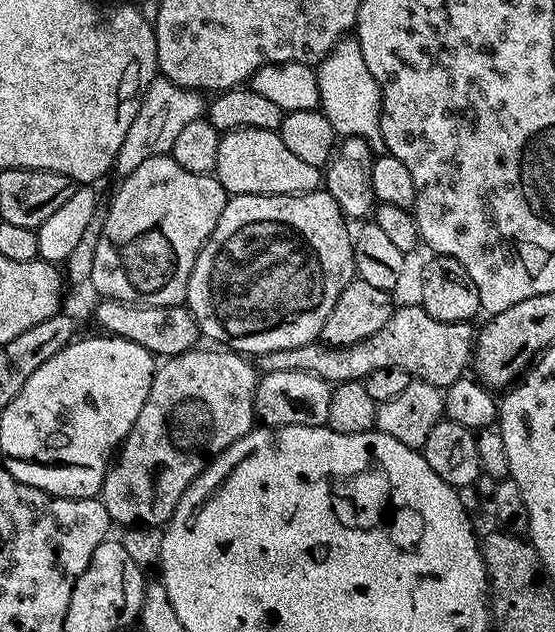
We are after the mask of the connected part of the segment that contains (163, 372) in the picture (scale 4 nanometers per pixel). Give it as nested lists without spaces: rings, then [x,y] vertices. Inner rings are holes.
[[[195,347],[189,349],[186,353],[165,358],[165,360],[155,368],[152,387],[148,391],[148,399],[144,403],[144,407],[140,407],[140,415],[136,415],[136,423],[132,427],[132,431],[126,436],[126,440],[122,442],[120,448],[117,450],[116,460],[106,470],[106,478],[102,484],[100,500],[102,506],[108,511],[111,522],[118,524],[119,521],[122,527],[165,526],[166,522],[170,520],[170,516],[176,511],[176,503],[180,503],[180,499],[184,495],[186,488],[206,470],[206,466],[209,465],[214,458],[219,457],[229,445],[236,443],[236,439],[248,435],[251,429],[255,428],[254,396],[256,395],[256,387],[258,386],[260,376],[255,362],[251,360],[249,356],[227,351],[222,347],[210,347],[214,348],[210,350],[202,348],[203,347]]]

